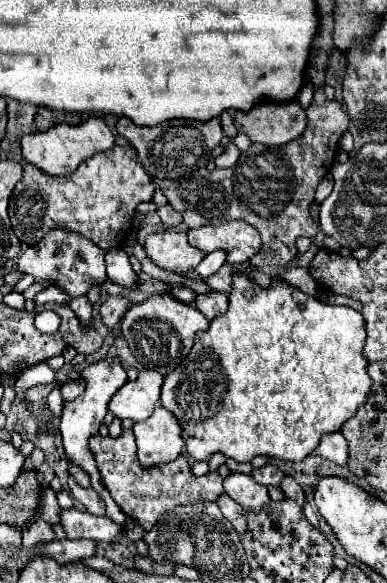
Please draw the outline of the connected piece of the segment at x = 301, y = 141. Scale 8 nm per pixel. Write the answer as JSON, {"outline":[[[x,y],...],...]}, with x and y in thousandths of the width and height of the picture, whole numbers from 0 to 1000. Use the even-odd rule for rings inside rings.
{"outline":[[[835,153],[814,156],[806,177],[793,187],[793,221],[788,228],[726,252],[685,252],[674,245],[654,245],[633,262],[618,266],[618,276],[607,286],[592,290],[556,290],[556,293],[535,293],[535,290],[514,290],[504,293],[494,304],[478,307],[411,307],[401,310],[406,321],[421,324],[432,345],[473,369],[473,379],[483,383],[483,389],[519,389],[519,386],[571,386],[602,376],[623,376],[643,386],[654,386],[674,410],[680,420],[669,427],[669,434],[659,437],[659,444],[649,444],[654,458],[731,458],[747,448],[757,448],[767,441],[767,427],[762,427],[762,413],[773,407],[814,407],[814,379],[798,369],[798,355],[809,348],[809,334],[819,317],[829,314],[829,307],[845,300],[850,283],[866,280],[866,262],[876,256],[876,238],[891,228],[902,214],[902,201],[886,190],[886,184],[871,173],[845,173],[835,163]]]}

